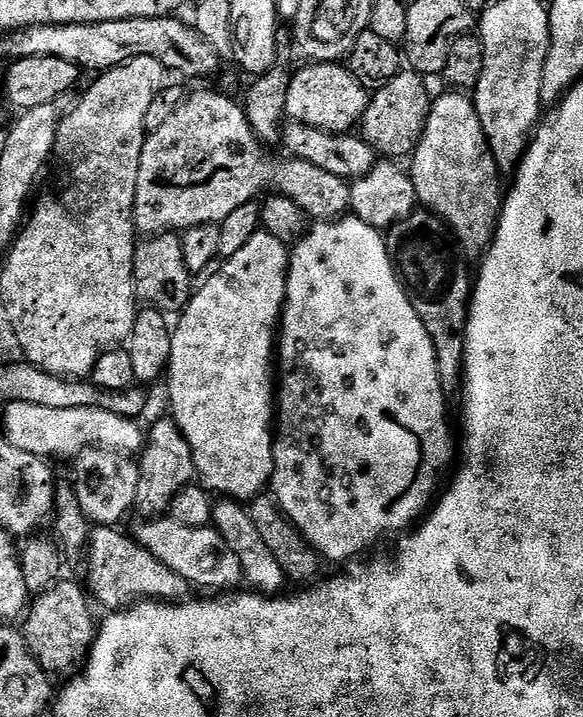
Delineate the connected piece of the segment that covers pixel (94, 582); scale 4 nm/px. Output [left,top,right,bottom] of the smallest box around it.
[86,526,189,610]

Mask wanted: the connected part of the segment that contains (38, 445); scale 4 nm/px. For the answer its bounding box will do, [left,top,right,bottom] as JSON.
[3,398,142,458]

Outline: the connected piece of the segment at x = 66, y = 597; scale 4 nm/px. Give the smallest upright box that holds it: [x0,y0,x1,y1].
[22,580,98,674]

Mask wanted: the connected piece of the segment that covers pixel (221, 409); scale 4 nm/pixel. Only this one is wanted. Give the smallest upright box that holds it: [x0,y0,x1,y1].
[166,231,289,502]

